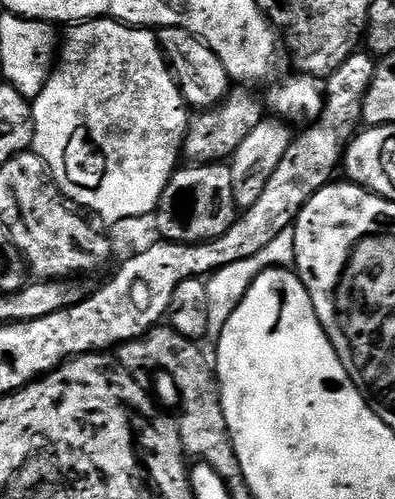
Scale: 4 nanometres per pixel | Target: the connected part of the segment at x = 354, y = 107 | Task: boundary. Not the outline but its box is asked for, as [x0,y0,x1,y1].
[29,54,376,372]

